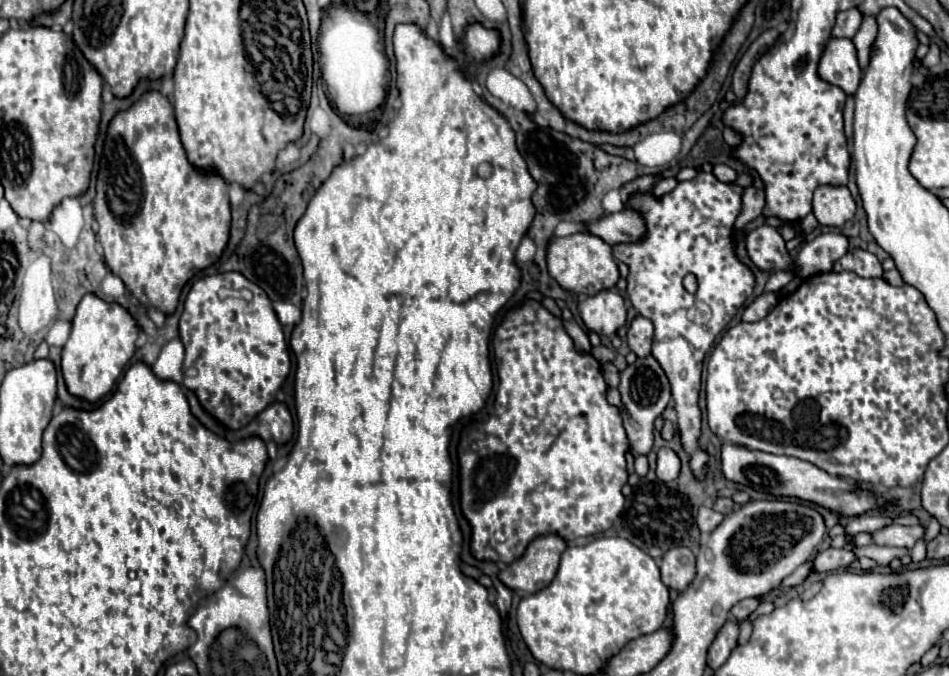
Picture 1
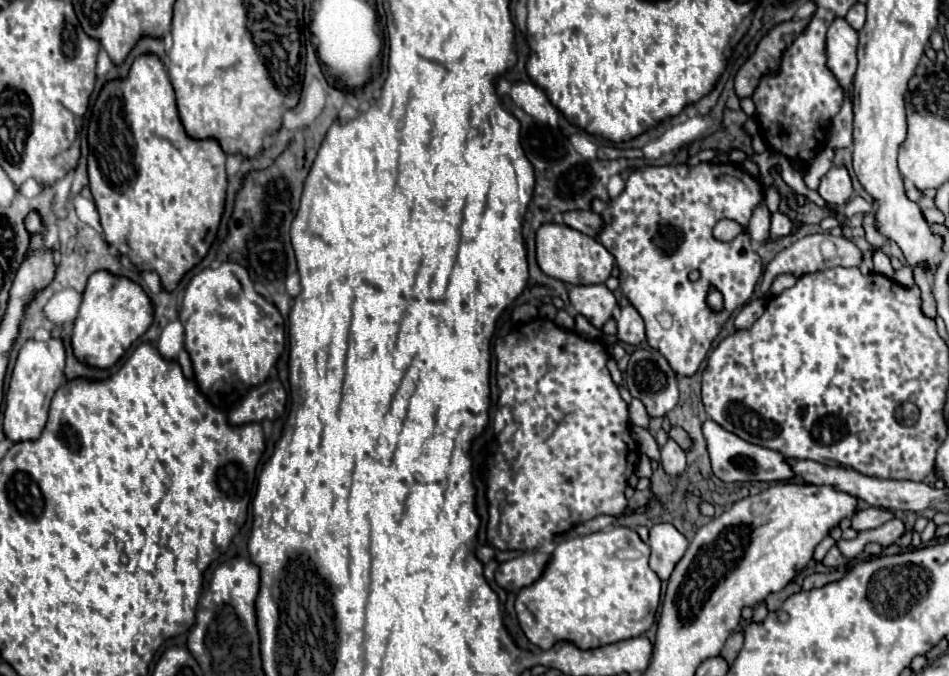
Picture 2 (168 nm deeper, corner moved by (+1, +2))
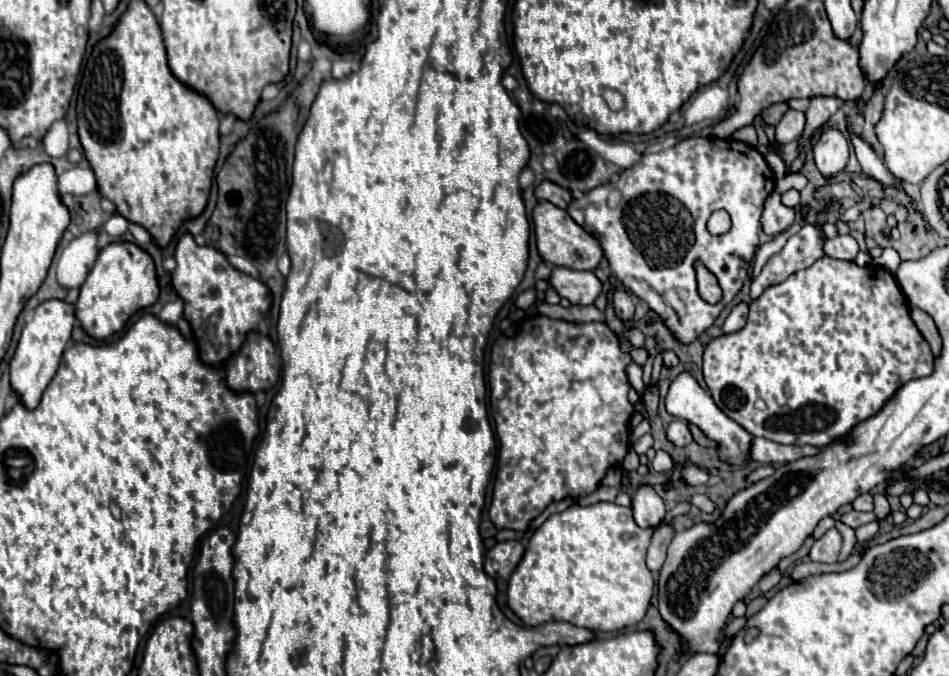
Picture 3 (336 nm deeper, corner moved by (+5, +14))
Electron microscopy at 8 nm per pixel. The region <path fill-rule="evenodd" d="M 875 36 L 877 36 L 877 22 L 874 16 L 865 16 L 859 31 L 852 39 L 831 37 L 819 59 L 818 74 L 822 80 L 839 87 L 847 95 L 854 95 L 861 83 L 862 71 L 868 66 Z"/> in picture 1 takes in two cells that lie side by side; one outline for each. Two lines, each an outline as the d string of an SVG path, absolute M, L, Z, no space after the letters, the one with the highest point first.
M865 16L859 31L852 38L853 44L855 44L857 49L858 61L862 71L865 71L868 66L875 36L877 36L877 22L874 16Z
M831 37L819 59L818 74L845 94L854 95L863 74L853 40Z

